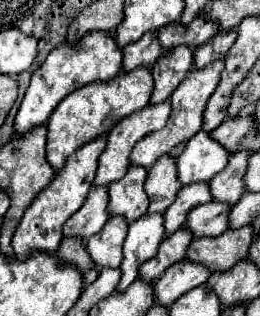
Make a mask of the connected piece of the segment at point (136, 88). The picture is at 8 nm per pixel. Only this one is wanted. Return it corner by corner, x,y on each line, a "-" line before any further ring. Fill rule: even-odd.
137,67
137,71
129,71
129,75
119,73
109,81
93,81
75,89
67,95
51,113
47,121
47,161
59,171
67,157
77,151
77,147
111,131
111,127
149,103
149,95
153,93
153,77
151,67

